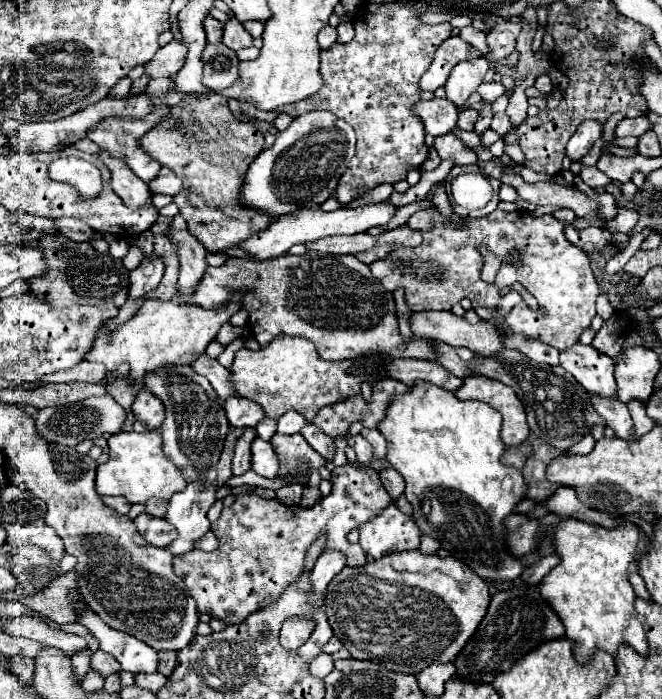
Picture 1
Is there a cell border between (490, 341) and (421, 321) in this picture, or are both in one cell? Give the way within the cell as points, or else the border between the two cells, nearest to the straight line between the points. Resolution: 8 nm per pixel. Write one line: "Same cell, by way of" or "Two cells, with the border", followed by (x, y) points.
Same cell, by way of (456, 334)

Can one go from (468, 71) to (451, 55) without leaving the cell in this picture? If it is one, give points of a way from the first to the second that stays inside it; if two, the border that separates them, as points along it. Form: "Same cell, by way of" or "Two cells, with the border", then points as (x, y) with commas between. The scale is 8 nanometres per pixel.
Two cells, with the border (444, 87), (444, 84), (446, 83), (448, 76), (452, 73), (452, 70), (454, 69), (454, 66), (457, 66), (460, 62), (478, 59), (482, 56)

